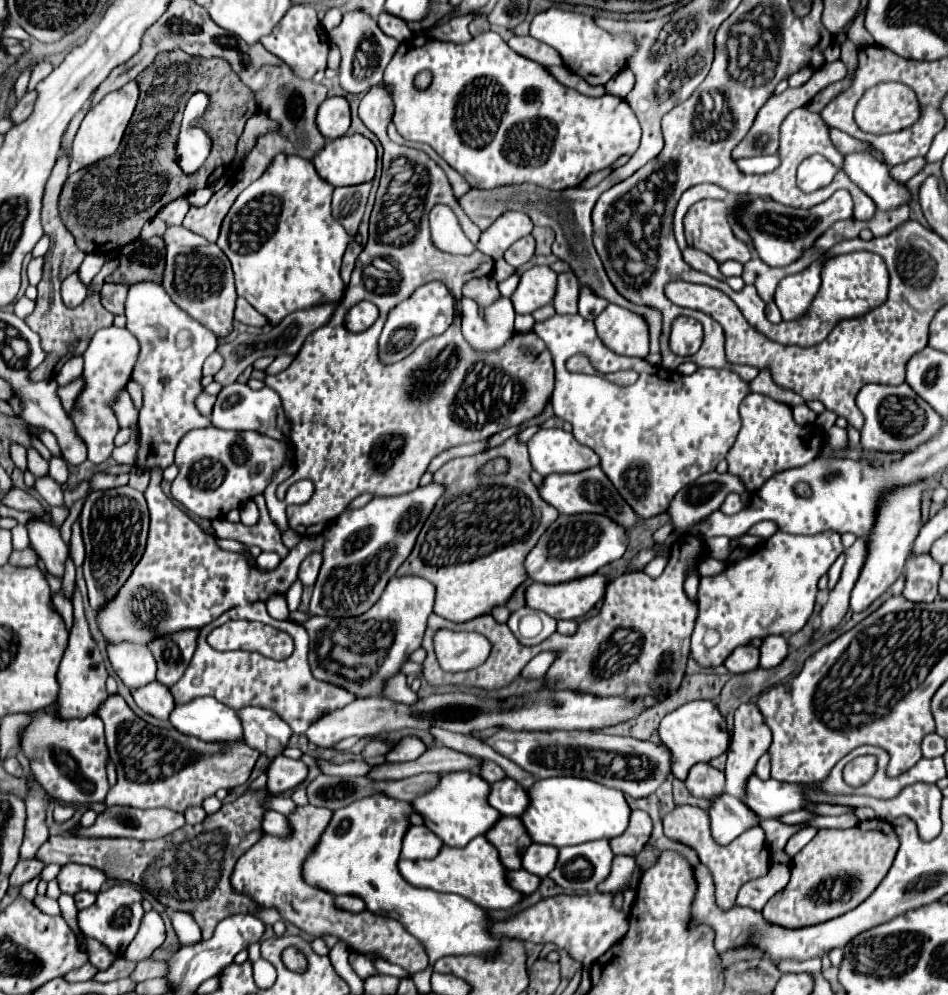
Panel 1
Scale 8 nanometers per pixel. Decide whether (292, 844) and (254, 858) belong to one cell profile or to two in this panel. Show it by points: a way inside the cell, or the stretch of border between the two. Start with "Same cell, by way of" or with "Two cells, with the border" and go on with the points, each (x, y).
Same cell, by way of (268, 851)

